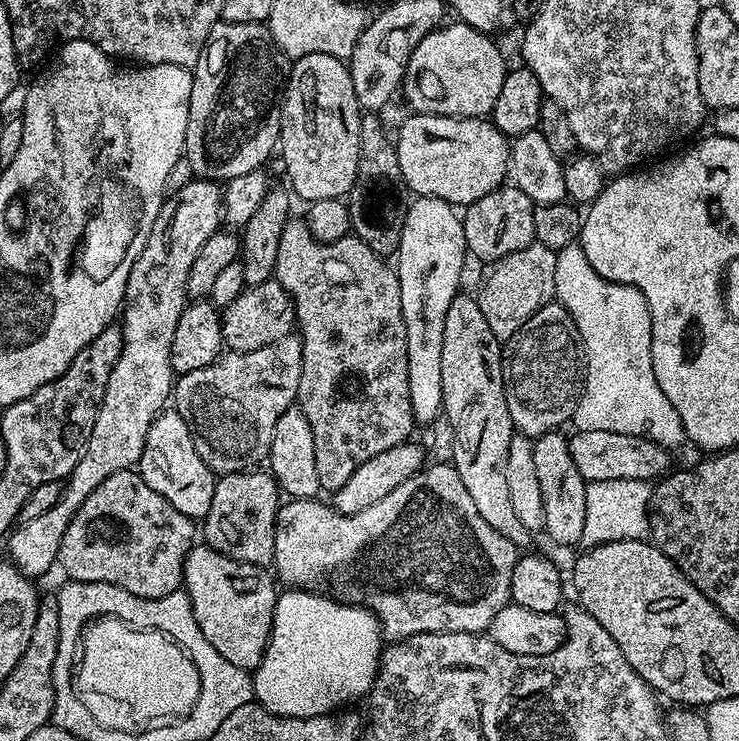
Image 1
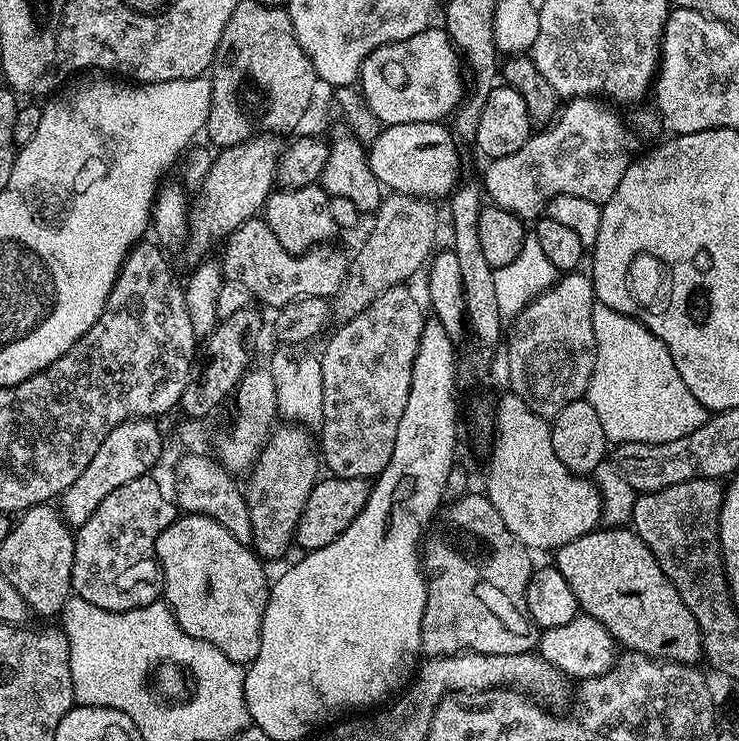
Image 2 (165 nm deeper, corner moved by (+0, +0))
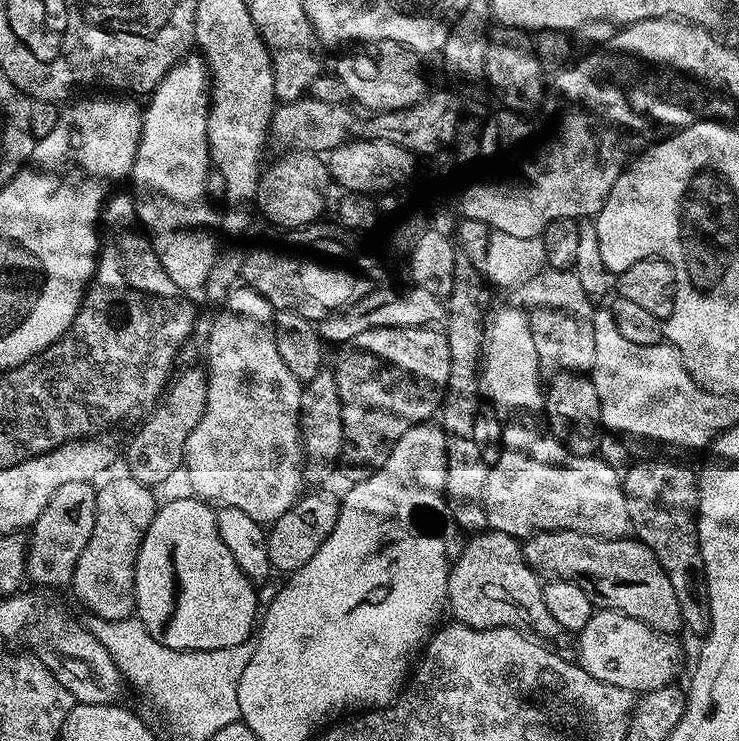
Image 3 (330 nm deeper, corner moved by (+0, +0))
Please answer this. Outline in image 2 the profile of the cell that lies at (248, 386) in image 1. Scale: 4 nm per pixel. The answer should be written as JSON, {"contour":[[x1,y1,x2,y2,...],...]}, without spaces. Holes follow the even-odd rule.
{"contour":[[388,194,381,199,374,213,376,221,364,240,364,245,350,260,348,274,340,289,330,300,330,316,343,322,362,314,374,298,378,298,390,286,407,285,416,271,423,269,433,255,432,243,436,240,436,208,431,199,423,196]]}

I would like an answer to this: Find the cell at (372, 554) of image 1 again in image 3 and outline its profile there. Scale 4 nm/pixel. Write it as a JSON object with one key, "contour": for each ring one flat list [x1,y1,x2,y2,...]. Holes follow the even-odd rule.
{"contour":[[491,530,477,532,469,540,472,541,470,541,469,544,461,550,460,557,458,557,457,560,455,557,455,559,451,561,448,570,448,599,446,604,450,609,450,612,452,608,453,614,456,615,453,617,455,617,459,623,465,624,467,628,513,628,516,632,525,633,540,642,552,642,548,640,565,639,566,633,564,628,562,626,558,626,558,622,554,622,554,618,550,615,550,610,546,610,541,577,537,576,534,569,526,562,521,541,510,534,502,534,501,532,493,532]]}

